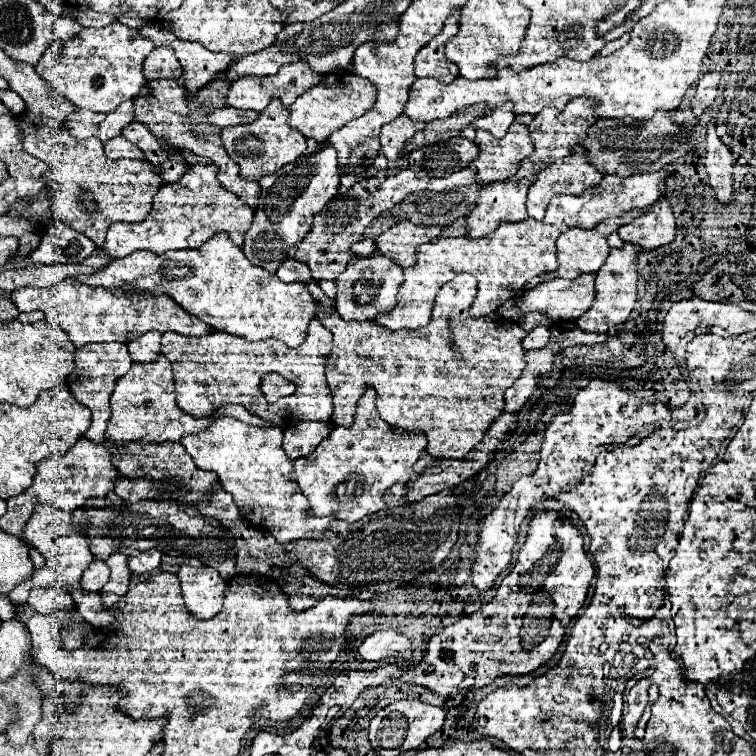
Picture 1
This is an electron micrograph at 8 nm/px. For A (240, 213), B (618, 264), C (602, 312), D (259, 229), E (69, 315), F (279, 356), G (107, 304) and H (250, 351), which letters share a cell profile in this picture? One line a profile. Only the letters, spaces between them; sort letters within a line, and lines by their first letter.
A
B C
D
E G
F H

